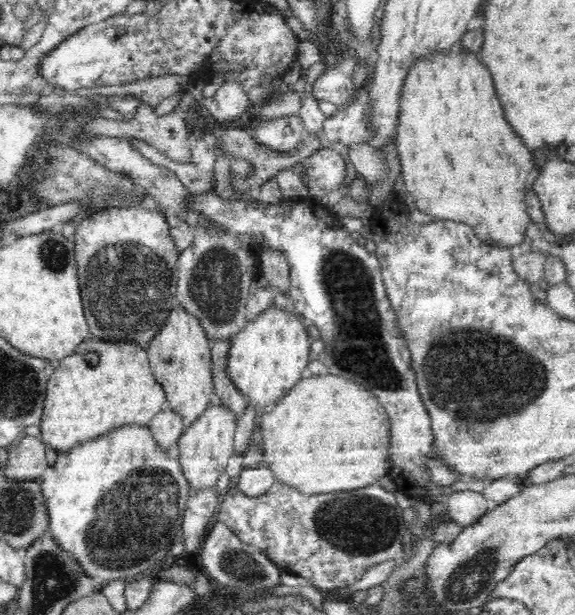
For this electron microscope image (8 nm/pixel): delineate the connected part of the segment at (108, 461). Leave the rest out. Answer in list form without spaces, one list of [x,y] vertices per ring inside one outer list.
[[[126,424],[126,426],[120,426],[120,428],[110,431],[108,434],[84,441],[74,448],[67,450],[65,453],[58,452],[57,461],[42,474],[43,492],[45,493],[45,498],[48,500],[48,515],[50,515],[49,532],[56,537],[56,541],[66,551],[70,551],[74,557],[80,559],[80,563],[82,563],[88,575],[97,578],[103,583],[124,577],[131,579],[135,574],[160,567],[162,561],[168,560],[170,548],[172,548],[172,544],[175,543],[177,537],[181,534],[181,524],[183,523],[186,506],[189,502],[191,486],[189,486],[184,471],[182,471],[182,463],[178,460],[176,451],[164,449],[156,441],[154,435],[149,425]]]

